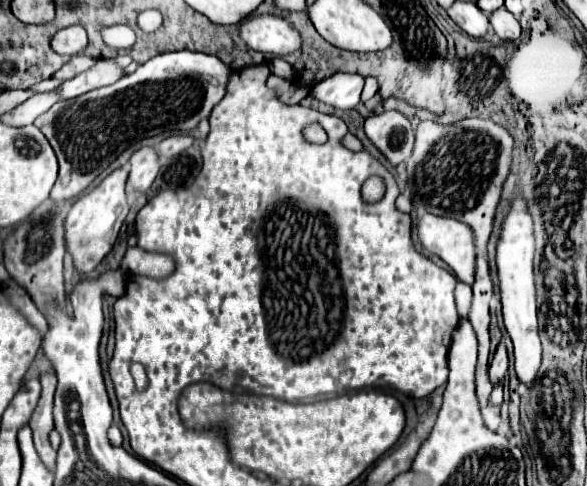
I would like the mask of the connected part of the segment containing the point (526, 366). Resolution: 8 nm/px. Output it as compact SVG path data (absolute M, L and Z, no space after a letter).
M517 196L503 222L501 240L497 244L497 270L501 282L503 320L515 346L515 372L525 388L533 388L537 370L541 366L541 340L537 332L537 306L535 306L535 282L533 282L533 254L535 254L535 238L533 238L531 214L527 210L525 200Z

